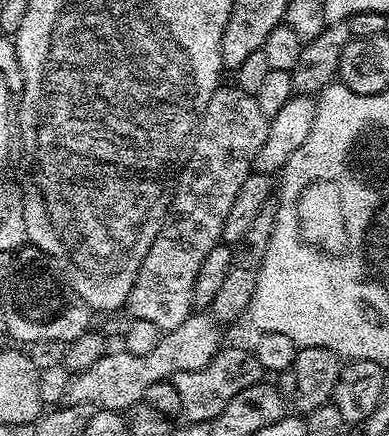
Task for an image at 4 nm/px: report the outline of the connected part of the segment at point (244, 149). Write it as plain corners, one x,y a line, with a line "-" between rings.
235,85
225,86
218,86
211,101
207,101
193,151
177,176
171,214
151,249
147,249
147,257
143,257
143,265
137,270
129,293
128,314
139,321
159,325
162,333
179,329
179,325
194,314
193,290
199,265
203,265
203,257
221,243
227,212
243,181
247,181
253,171
253,162
259,149
263,149
263,141
267,141
270,116
259,109
257,96
248,95

